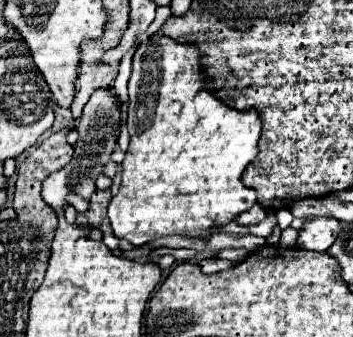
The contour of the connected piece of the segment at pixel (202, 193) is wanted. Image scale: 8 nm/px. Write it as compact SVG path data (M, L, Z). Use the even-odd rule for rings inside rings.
M161 33L143 41L133 57L127 119L131 143L123 159L121 189L109 203L109 223L117 239L127 239L135 247L165 235L209 239L213 227L235 221L257 203L255 191L241 183L241 173L259 153L259 113L237 111L219 103L215 95L203 89L205 79L201 77L199 61L197 47L181 45Z

